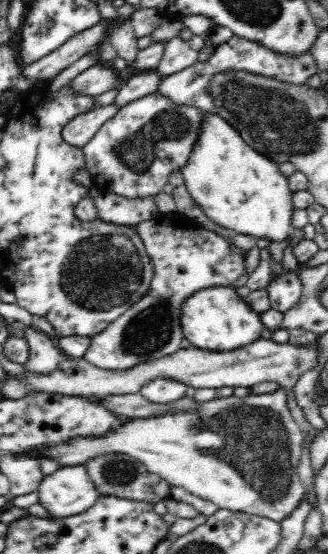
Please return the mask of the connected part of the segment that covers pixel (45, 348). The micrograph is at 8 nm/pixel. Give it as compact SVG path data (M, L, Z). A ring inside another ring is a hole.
M26 326L24 338L28 343L29 357L25 368L34 375L49 375L49 371L57 369L57 365L65 360L63 353L55 347L51 336Z

